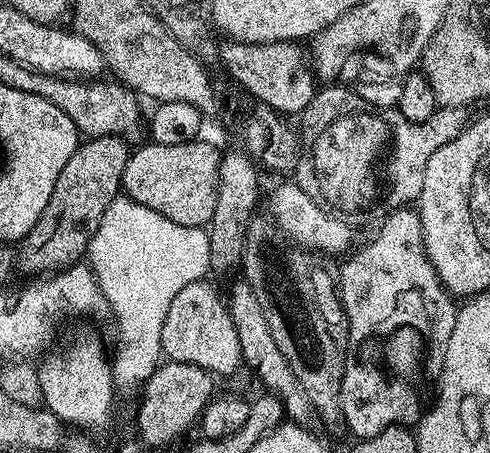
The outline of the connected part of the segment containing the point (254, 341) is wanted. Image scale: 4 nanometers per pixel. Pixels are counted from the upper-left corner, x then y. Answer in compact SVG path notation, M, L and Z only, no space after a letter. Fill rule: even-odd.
M245 281L234 283L228 291L228 306L232 325L236 325L236 337L240 337L240 349L245 364L258 373L258 379L263 383L265 390L274 395L282 403L282 409L287 420L303 425L315 422L316 412L312 401L308 401L308 393L298 384L298 379L292 373L284 353L276 345L276 337L272 337L272 329L268 329L268 320L264 317L264 309L260 309L260 297Z

